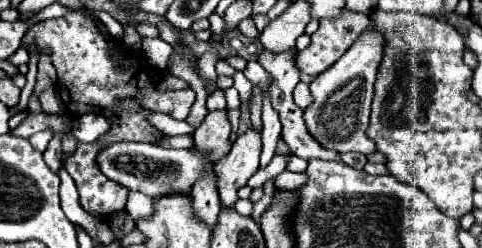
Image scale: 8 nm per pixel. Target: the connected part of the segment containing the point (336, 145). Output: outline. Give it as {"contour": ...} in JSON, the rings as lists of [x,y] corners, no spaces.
{"contour":[[[368,27],[360,39],[344,53],[332,69],[320,73],[312,83],[310,91],[314,97],[314,103],[304,111],[304,121],[308,131],[320,145],[326,149],[338,151],[338,153],[364,153],[370,155],[376,151],[374,141],[366,135],[368,129],[368,117],[370,117],[370,103],[374,95],[374,81],[378,73],[378,65],[384,55],[386,35],[380,29]]]}

